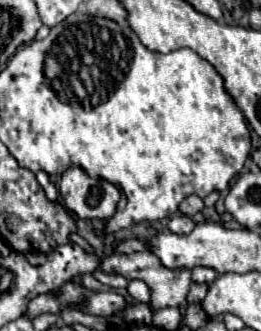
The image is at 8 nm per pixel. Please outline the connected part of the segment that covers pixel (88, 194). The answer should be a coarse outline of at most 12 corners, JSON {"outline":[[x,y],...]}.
{"outline":[[76,167],[58,189],[80,219],[114,215],[120,191]]}

